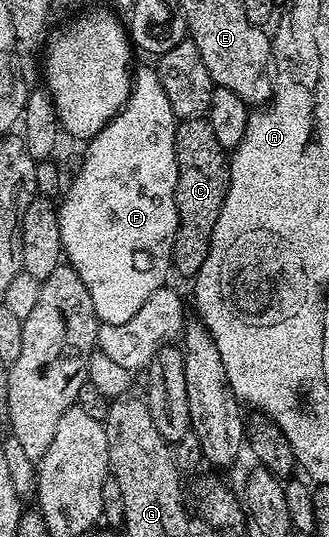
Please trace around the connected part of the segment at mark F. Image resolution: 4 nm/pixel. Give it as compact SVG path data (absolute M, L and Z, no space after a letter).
M136 66L133 71L131 92L125 101L125 105L109 120L105 129L101 129L101 133L97 133L92 139L86 140L87 152L84 153L83 160L79 163L79 172L73 175L70 180L70 187L66 189L62 196L62 199L64 198L63 203L61 199L58 204L63 254L66 262L71 265L77 276L81 277L81 281L85 283L85 287L89 291L89 297L92 298L93 309L96 310L96 316L100 323L122 325L124 321L129 321L129 317L133 317L133 313L137 313L137 309L141 309L141 305L145 305L145 301L149 301L149 297L153 297L153 293L157 293L166 284L163 282L167 279L167 271L172 270L171 250L179 224L179 214L175 204L175 190L177 189L177 177L179 176L177 173L177 157L175 156L176 126L177 120L173 109L169 105L169 97L165 97L165 88L161 86L161 77L158 70L154 66Z

